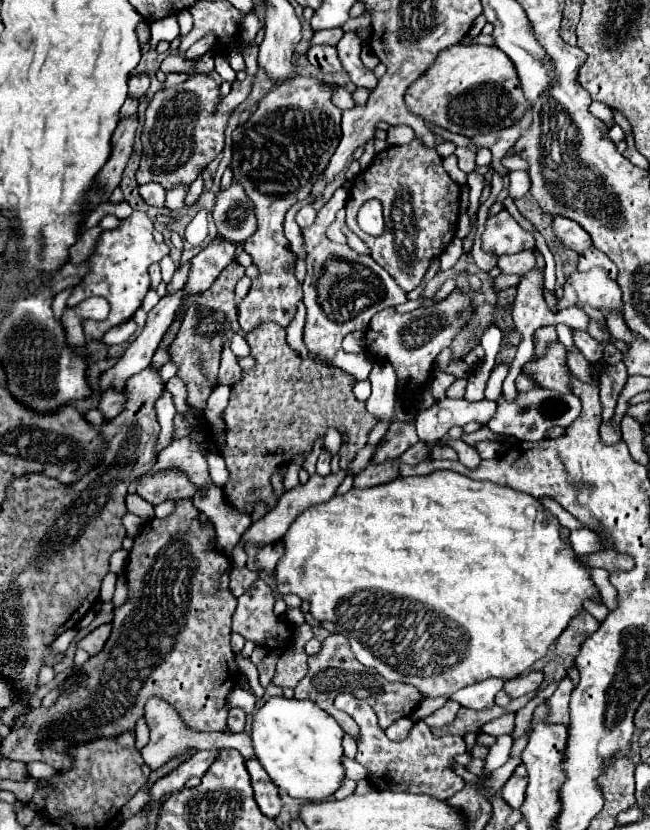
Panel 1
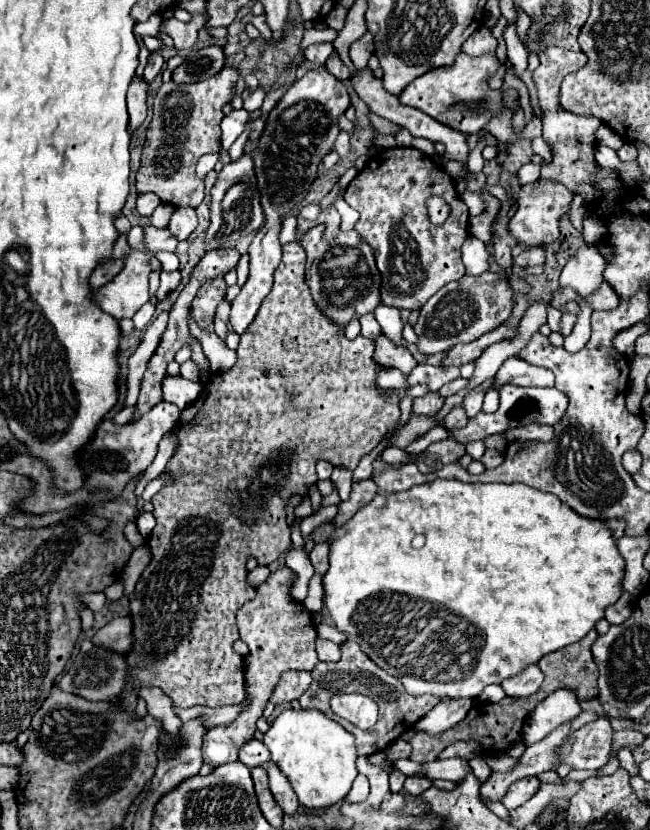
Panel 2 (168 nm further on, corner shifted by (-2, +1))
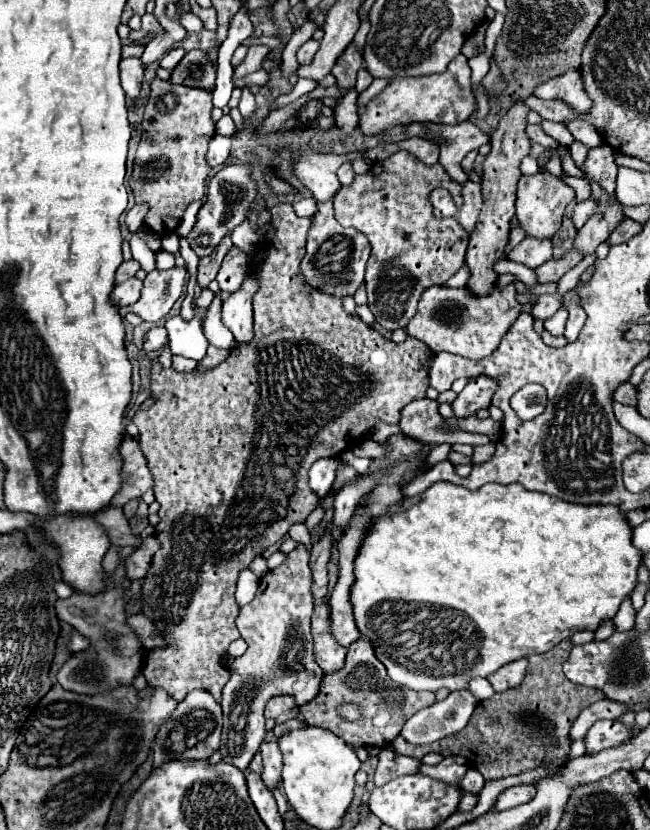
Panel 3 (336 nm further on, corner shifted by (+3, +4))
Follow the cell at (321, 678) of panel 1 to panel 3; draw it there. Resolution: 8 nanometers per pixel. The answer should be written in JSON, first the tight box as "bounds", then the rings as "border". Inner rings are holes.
{"bounds":[298,640,436,748],"border":[[[356,640],[348,648],[344,668],[340,668],[332,674],[324,674],[316,698],[302,704],[298,710],[308,724],[332,730],[334,734],[344,738],[354,748],[360,748],[360,746],[384,748],[384,746],[392,744],[392,740],[400,734],[404,722],[410,716],[414,716],[418,710],[426,708],[434,702],[436,702],[436,698],[432,692],[414,692],[414,690],[408,690],[408,688],[392,682],[390,676],[386,674],[384,664],[374,656],[374,648],[370,646],[370,642]],[[350,700],[360,702],[358,706],[362,706],[362,718],[356,722],[342,720],[336,714],[336,706],[342,702],[350,702]]]}

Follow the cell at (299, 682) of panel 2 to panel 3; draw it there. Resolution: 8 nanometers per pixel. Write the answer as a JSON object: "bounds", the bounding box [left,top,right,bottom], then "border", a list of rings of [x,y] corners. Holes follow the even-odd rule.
{"bounds":[264,694,296,718],"border":[[[278,694],[278,696],[270,698],[270,702],[266,704],[266,712],[264,712],[264,716],[266,716],[266,718],[276,718],[276,716],[280,716],[282,712],[286,712],[286,710],[290,710],[290,708],[294,708],[294,706],[296,706],[294,696]]]}

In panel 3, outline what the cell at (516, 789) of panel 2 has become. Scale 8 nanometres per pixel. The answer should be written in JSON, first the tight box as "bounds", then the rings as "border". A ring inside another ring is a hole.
{"bounds":[494,784,534,810],"border":[[[534,784],[510,786],[510,788],[506,788],[506,790],[498,796],[494,808],[496,808],[496,810],[510,810],[510,808],[514,808],[514,806],[518,806],[518,804],[530,802],[532,798],[534,798]]]}

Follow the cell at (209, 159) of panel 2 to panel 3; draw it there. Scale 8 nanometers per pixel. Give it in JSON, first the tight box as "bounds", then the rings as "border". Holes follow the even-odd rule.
{"bounds":[206,136,230,168],"border":[[[214,136],[210,140],[208,152],[206,152],[206,164],[210,168],[220,166],[228,158],[228,152],[230,152],[230,138],[226,138],[226,136]]]}

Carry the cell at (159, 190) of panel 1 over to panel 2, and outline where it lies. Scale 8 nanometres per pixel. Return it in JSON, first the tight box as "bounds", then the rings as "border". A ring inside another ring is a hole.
{"bounds":[137,193,159,217],"border":[[[145,193],[137,197],[137,211],[143,217],[151,217],[151,213],[155,211],[155,207],[159,205],[159,197],[155,197],[155,193]]]}

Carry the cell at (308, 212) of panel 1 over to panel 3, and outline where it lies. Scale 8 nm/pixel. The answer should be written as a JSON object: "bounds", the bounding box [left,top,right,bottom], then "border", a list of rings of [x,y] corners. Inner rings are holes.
{"bounds":[294,198,316,216],"border":[[[304,198],[300,202],[294,202],[294,212],[298,216],[312,216],[316,212],[316,200],[314,198]]]}

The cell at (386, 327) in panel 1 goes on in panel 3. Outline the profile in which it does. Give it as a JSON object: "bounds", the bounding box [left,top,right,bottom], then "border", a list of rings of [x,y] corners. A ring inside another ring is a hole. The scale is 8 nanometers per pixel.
{"bounds":[406,282,522,358],"border":[[[514,282],[500,288],[494,284],[486,294],[470,294],[466,288],[450,286],[430,286],[420,302],[414,318],[408,322],[406,330],[412,338],[418,338],[434,352],[454,352],[466,358],[486,358],[490,350],[498,346],[506,330],[518,318],[522,306],[516,300]]]}

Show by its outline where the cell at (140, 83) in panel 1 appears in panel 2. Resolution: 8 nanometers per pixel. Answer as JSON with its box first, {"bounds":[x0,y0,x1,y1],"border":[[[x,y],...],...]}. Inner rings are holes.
{"bounds":[143,51,165,83],"border":[[[153,51],[151,55],[149,55],[149,61],[147,61],[147,65],[145,65],[145,71],[143,71],[143,79],[147,81],[147,83],[151,83],[153,79],[155,79],[155,75],[163,69],[163,65],[165,65],[165,59],[163,59],[163,55],[159,53],[159,51]]]}

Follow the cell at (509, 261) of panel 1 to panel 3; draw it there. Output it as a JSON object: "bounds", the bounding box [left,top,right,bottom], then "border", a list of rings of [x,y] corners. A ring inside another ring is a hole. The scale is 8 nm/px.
{"bounds":[510,238,552,268],"border":[[[524,238],[510,254],[510,260],[524,264],[528,268],[538,268],[540,264],[548,262],[552,258],[552,242],[550,240],[536,240],[536,238]]]}

